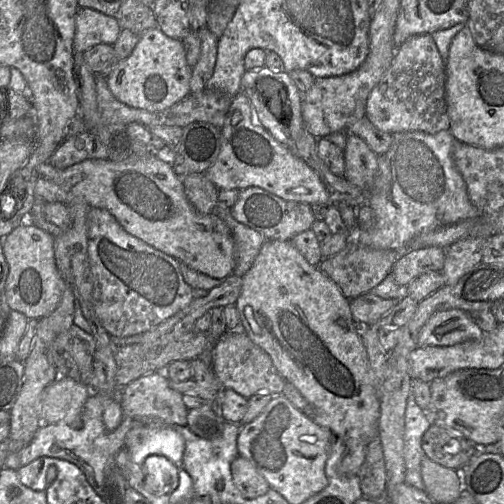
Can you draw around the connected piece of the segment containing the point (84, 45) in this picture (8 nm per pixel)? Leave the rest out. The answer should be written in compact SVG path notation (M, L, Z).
M79 8L73 48L84 53L97 44L113 46L121 30L117 18L91 8Z

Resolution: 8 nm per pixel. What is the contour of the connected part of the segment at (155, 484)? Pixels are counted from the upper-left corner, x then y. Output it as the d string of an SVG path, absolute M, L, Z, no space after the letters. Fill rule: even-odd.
M149 455L141 465L145 489L155 494L171 494L177 486L177 479L169 486L164 475L169 474L173 466L165 456Z

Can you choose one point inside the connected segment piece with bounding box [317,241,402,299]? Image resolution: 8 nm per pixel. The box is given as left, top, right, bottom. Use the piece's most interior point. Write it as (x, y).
(356, 269)

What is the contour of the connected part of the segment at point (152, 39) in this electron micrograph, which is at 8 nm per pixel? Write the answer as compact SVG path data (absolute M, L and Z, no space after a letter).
M156 26L140 35L131 54L111 69L106 80L111 93L120 102L155 112L173 106L190 94L191 75L182 40L168 37Z

